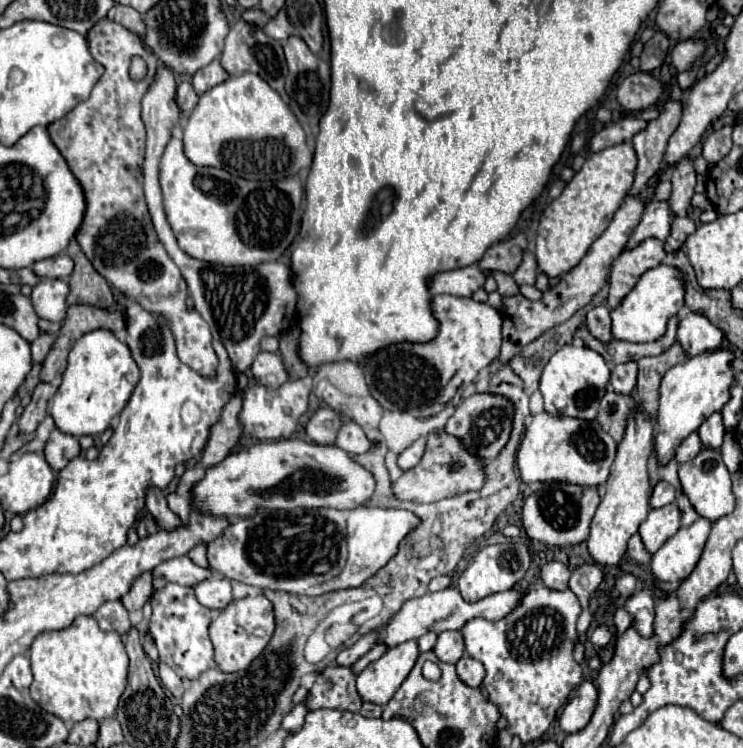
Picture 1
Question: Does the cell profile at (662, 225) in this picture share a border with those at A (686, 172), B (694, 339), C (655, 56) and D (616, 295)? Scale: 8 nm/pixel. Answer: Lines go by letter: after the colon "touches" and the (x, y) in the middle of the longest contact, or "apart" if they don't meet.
A: touches (669, 209)
B: apart
C: apart
D: touches (643, 240)

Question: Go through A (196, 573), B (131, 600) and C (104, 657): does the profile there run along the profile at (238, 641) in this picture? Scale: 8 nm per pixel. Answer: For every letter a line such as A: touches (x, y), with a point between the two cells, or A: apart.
A: apart
B: apart
C: apart

